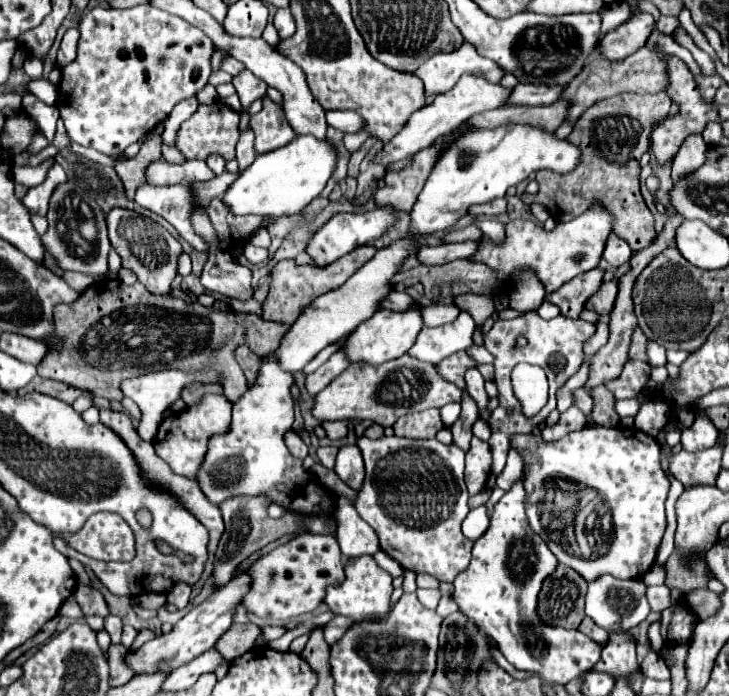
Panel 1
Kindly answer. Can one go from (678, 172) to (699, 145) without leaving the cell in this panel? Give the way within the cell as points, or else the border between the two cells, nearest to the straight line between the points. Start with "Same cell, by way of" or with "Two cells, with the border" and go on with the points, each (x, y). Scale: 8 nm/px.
Same cell, by way of (686, 158)

